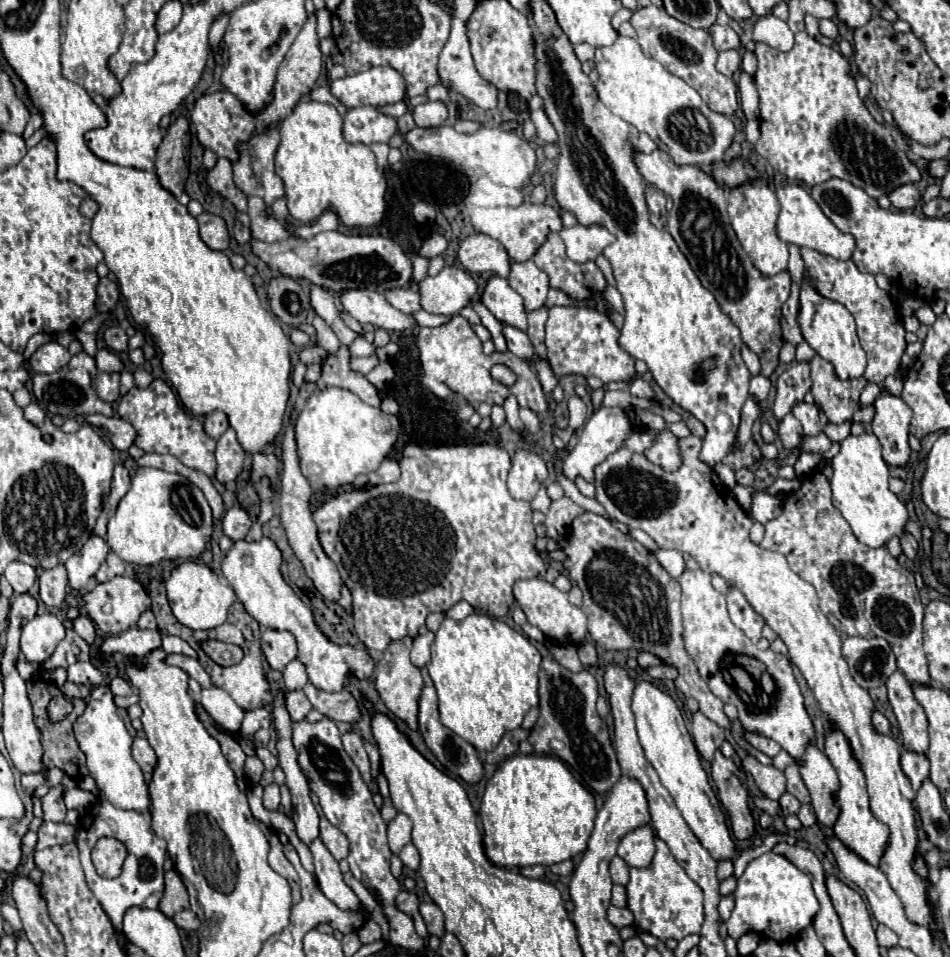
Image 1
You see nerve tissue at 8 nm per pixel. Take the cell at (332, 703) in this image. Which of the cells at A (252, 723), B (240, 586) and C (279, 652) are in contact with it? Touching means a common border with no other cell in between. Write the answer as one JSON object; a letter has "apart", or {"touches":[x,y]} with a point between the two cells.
{"A":"apart","B":{"touches":[325,690]},"C":"apart"}

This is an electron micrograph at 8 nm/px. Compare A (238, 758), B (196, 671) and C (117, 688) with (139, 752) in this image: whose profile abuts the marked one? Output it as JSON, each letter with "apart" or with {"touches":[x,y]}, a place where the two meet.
{"A":"apart","B":"apart","C":"apart"}

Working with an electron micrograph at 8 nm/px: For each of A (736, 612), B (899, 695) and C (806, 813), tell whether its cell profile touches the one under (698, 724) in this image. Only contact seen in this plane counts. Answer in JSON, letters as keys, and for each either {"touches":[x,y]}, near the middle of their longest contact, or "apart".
{"A":"apart","B":"apart","C":"apart"}

